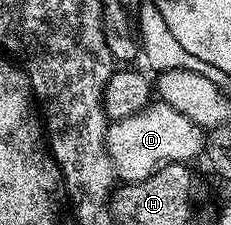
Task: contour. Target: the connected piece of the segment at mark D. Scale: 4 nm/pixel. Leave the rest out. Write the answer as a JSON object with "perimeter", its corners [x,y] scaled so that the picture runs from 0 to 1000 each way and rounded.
{"perimeter":[[[671,440],[636,480],[463,564],[463,684],[489,724],[511,800],[532,813],[606,804],[684,769],[710,733],[827,724],[887,662],[887,582],[818,511],[749,493],[732,458]]]}

